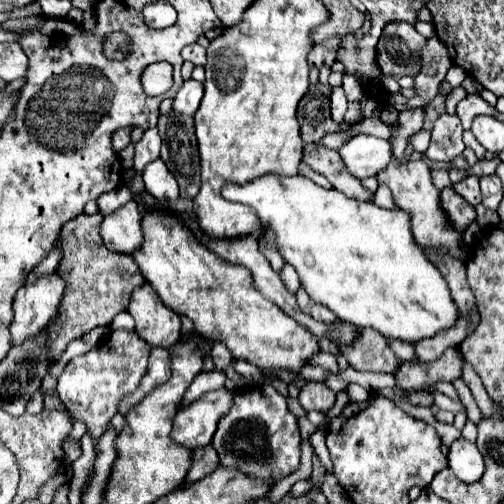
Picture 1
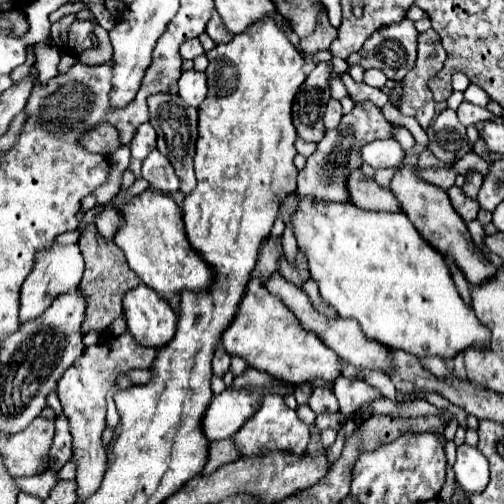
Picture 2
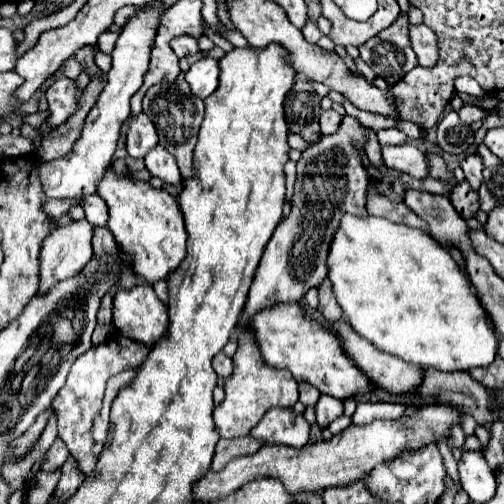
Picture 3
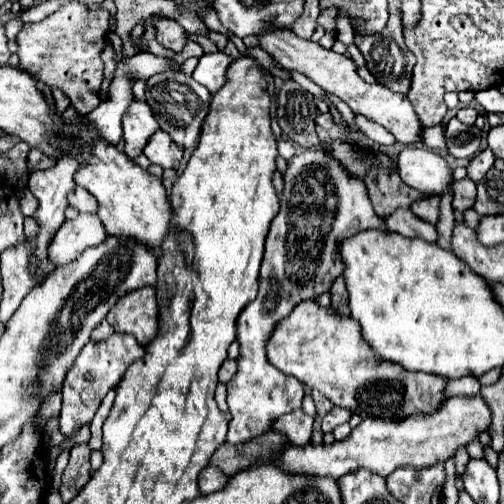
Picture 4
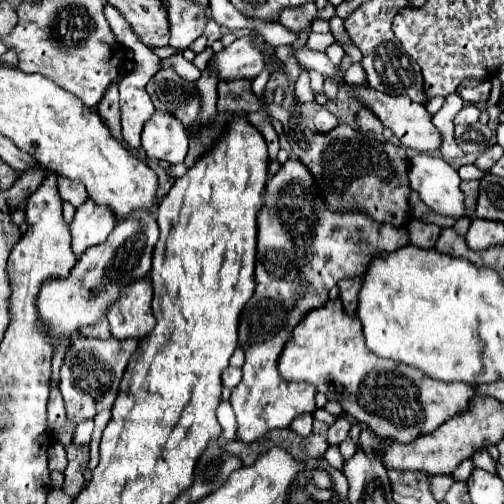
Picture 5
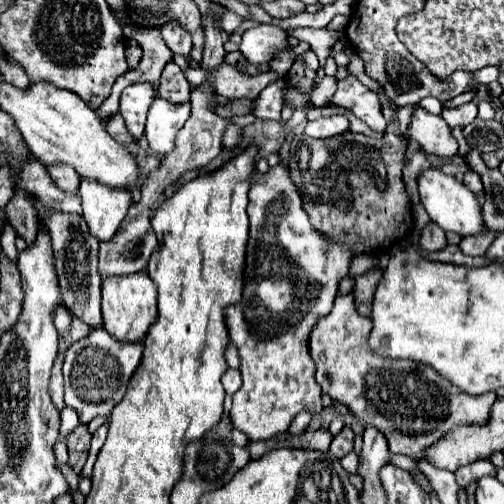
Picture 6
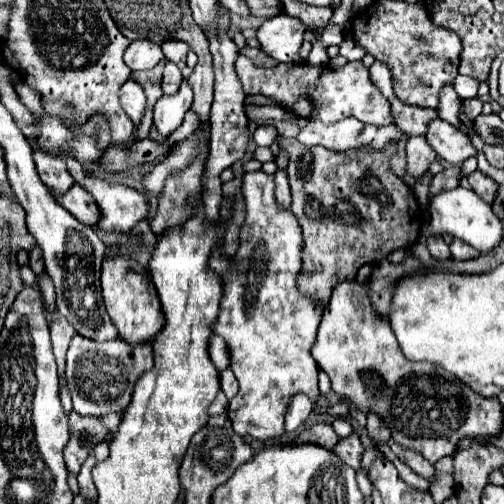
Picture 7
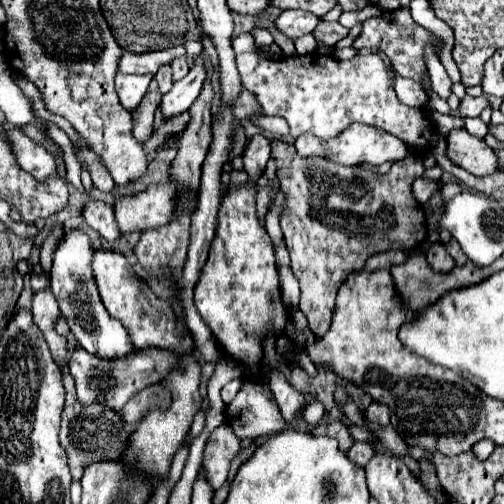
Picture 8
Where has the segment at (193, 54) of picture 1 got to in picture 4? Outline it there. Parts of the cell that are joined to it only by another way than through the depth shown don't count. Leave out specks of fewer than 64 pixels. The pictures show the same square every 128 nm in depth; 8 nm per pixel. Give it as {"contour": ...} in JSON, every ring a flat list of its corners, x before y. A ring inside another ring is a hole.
{"contour":[[160,18,156,20,154,24,154,30,156,30,156,40,164,46,164,48,170,48,174,52,180,52,186,44,186,32,184,28,176,22,176,20,170,20,170,18]]}

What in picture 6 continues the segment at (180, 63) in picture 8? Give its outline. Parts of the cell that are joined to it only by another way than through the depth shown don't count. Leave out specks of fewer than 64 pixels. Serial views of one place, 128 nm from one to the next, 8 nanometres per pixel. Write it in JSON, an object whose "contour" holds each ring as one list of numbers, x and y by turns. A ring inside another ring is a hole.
{"contour":[[166,24,162,28,162,38,174,54,188,58,190,50,192,50,192,40,190,40,188,32,184,32,184,28,176,28,176,24]]}

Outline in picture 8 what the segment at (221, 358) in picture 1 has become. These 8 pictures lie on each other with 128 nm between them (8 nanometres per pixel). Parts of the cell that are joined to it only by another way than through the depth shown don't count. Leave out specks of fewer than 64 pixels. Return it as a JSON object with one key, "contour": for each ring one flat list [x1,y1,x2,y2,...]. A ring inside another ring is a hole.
{"contour":[[232,380,232,382,228,382,228,384,222,388,222,400,224,400,224,404,230,404,230,402,234,400,234,396,236,396,238,390,240,390,240,386,242,386,240,380]]}

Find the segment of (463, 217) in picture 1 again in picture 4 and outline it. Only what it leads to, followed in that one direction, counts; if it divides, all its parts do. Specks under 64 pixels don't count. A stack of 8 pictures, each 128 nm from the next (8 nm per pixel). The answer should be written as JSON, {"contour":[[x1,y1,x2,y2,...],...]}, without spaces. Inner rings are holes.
{"contour":[[470,178,454,182,454,200,452,200,454,210,464,212,474,206,474,200,476,200,476,184]]}

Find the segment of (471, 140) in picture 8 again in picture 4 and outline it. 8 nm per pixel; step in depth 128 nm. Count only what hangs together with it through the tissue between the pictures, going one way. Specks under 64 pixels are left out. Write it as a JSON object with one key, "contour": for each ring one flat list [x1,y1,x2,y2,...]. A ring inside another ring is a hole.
{"contour":[[280,28,280,30,272,30,266,32,260,38,260,46,262,50,266,50,276,62,280,62,286,70,298,70,302,74,306,74,310,80,314,80,322,90,336,94,338,98,342,98,352,112,362,114,378,124,382,124,386,130,390,130,396,140,404,146,412,146,420,142,420,134,422,134,422,124,410,104,410,100,404,94,394,94,388,92,388,88,384,88,382,84,366,84,358,72,356,72,356,64,346,58,344,54,336,54,334,50,326,50,316,42,308,42,308,40,300,40,292,30]]}

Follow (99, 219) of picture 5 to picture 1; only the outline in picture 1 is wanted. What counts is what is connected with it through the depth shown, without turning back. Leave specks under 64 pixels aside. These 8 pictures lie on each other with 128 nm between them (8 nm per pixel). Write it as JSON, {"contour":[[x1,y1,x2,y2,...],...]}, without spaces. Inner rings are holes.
{"contour":[[58,272,40,276,36,282,18,290,14,298,14,324,10,328,12,344,20,344,40,328,48,326,60,308,64,290,66,282]]}

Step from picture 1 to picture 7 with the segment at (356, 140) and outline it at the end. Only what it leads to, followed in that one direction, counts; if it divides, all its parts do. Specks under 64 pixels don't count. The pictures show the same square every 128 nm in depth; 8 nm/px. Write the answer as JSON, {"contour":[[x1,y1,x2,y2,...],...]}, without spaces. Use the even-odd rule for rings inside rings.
{"contour":[[458,186,454,190,444,190,438,196,432,198,430,204,430,224,424,228,424,236,442,236,442,234,452,234,454,238,464,240,472,248,476,248,480,254,492,252,500,242,502,242,502,222,494,214,492,206,486,204,474,190]]}

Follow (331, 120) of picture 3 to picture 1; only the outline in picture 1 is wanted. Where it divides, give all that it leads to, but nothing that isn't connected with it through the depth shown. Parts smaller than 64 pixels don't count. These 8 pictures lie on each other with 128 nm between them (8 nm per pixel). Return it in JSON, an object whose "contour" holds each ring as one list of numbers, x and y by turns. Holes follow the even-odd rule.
{"contour":[[334,88,332,90,332,120,334,122,338,122,338,124,342,122,346,106,348,106,348,100,346,100,344,90,342,88]]}

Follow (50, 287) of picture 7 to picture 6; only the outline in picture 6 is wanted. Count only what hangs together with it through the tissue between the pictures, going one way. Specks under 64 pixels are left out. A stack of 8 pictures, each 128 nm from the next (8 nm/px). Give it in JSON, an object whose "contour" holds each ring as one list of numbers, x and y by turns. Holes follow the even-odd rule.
{"contour":[[62,304,56,306,56,312,54,312,54,318,52,320,54,320,54,326,56,326,58,334,60,336,66,336,68,334,68,328,70,328,70,322,72,322,72,316,70,316,70,312]]}

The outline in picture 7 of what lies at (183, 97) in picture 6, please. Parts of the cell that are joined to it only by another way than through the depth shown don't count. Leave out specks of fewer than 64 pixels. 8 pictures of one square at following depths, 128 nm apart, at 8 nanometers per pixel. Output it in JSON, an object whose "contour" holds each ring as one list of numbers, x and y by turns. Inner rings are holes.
{"contour":[[168,62,164,66,164,76,162,76,162,90,164,94,176,94,176,88,182,80,182,72,176,68,176,64]]}

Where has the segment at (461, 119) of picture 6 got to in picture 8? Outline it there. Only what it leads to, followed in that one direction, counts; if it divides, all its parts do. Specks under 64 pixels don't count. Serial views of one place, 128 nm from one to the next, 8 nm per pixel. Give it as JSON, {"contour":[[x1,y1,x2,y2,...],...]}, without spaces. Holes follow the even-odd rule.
{"contour":[[464,96,462,102,460,102,460,106,458,106,458,110,452,110,450,114,458,116,458,118,476,118,488,106,490,106,490,102,488,102,486,96,478,96,478,98]]}

